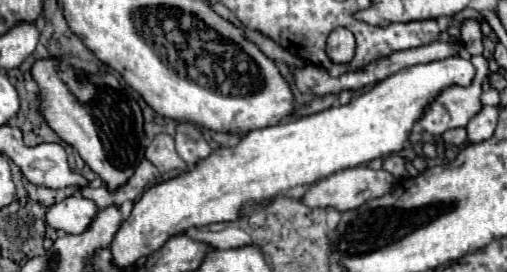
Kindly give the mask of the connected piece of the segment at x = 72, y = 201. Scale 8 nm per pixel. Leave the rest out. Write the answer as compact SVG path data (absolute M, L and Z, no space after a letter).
M70 196L54 204L46 212L46 224L66 234L82 234L90 226L98 206L84 196Z

